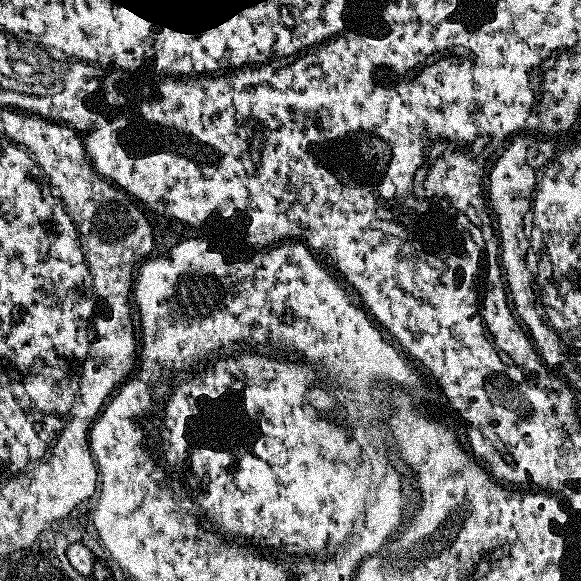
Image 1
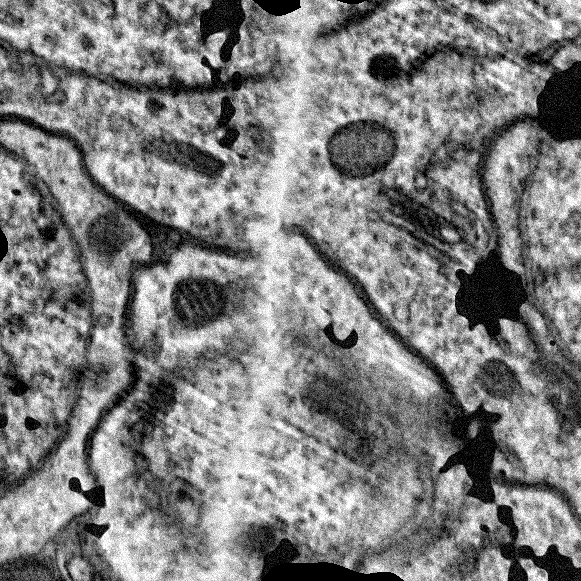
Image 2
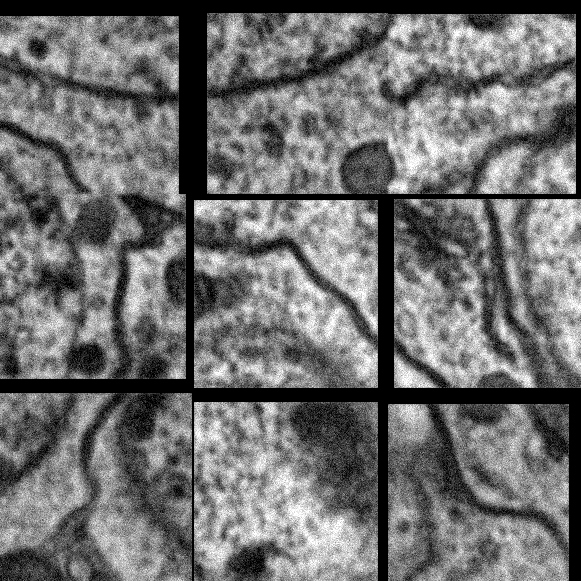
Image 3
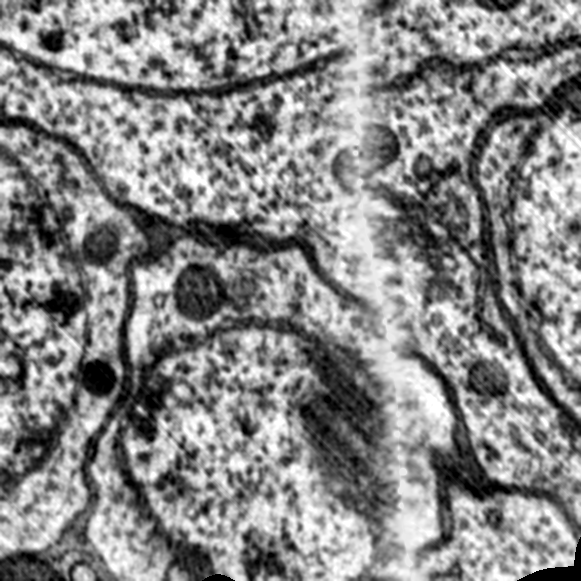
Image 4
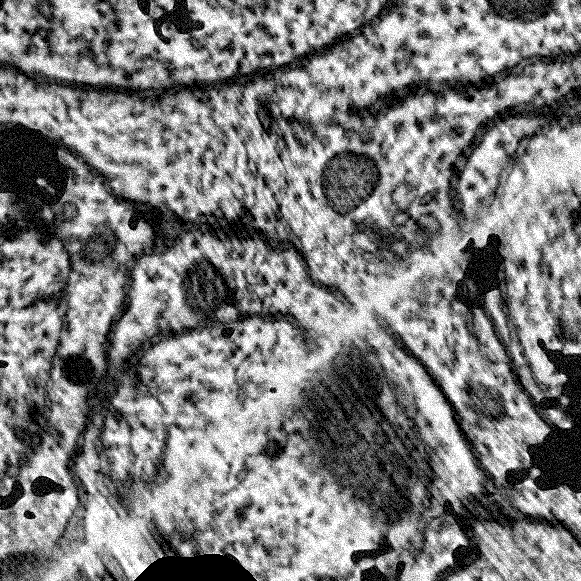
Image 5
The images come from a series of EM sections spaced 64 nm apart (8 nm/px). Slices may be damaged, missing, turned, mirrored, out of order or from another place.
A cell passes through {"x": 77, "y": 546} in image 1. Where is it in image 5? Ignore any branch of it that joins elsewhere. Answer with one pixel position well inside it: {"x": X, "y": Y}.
{"x": 95, "y": 570}

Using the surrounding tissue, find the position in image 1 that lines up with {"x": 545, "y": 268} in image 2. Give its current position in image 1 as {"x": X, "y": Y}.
{"x": 544, "y": 278}

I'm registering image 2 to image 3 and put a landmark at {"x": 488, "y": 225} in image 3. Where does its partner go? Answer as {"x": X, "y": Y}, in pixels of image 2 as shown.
{"x": 483, "y": 210}

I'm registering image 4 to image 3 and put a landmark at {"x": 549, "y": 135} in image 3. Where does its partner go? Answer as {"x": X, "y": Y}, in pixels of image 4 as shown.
{"x": 553, "y": 113}

